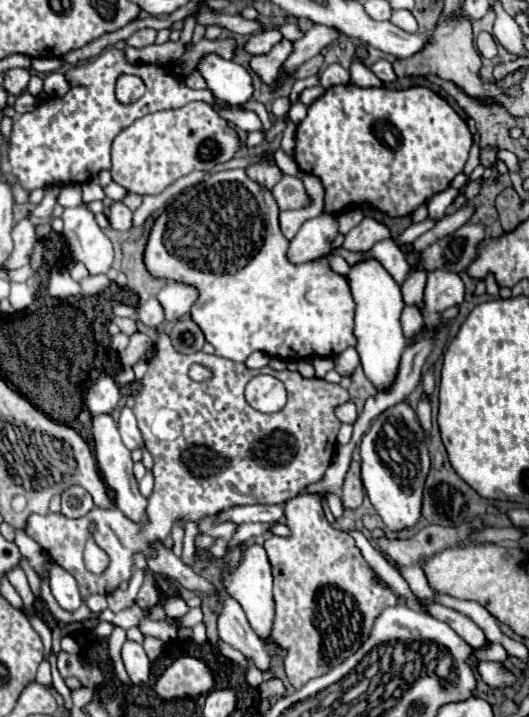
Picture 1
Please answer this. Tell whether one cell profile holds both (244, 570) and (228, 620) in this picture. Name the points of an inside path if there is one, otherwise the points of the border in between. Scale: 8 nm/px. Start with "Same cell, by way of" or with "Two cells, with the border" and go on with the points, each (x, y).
Two cells, with the border (224, 591), (235, 601), (239, 602), (247, 616), (248, 622), (251, 624), (252, 630), (264, 640)

